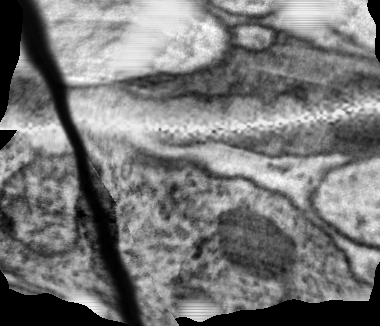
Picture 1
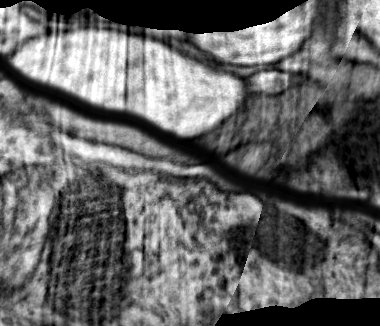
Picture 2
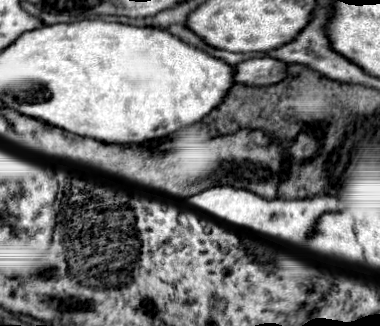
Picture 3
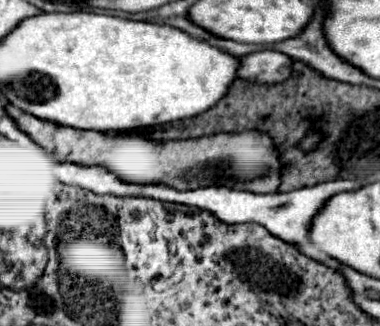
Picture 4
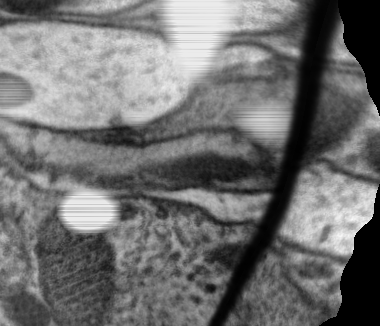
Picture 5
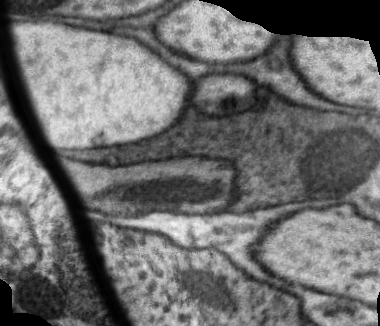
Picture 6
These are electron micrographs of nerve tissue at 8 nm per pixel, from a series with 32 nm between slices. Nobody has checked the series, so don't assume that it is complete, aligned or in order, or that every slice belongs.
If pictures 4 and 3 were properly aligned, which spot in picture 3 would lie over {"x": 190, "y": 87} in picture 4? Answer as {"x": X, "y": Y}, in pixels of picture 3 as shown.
{"x": 185, "y": 97}

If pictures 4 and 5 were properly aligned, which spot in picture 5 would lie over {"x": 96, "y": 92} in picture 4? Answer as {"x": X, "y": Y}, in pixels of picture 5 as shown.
{"x": 71, "y": 94}

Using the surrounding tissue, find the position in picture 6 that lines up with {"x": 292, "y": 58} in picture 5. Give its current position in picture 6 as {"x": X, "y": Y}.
{"x": 272, "y": 83}

